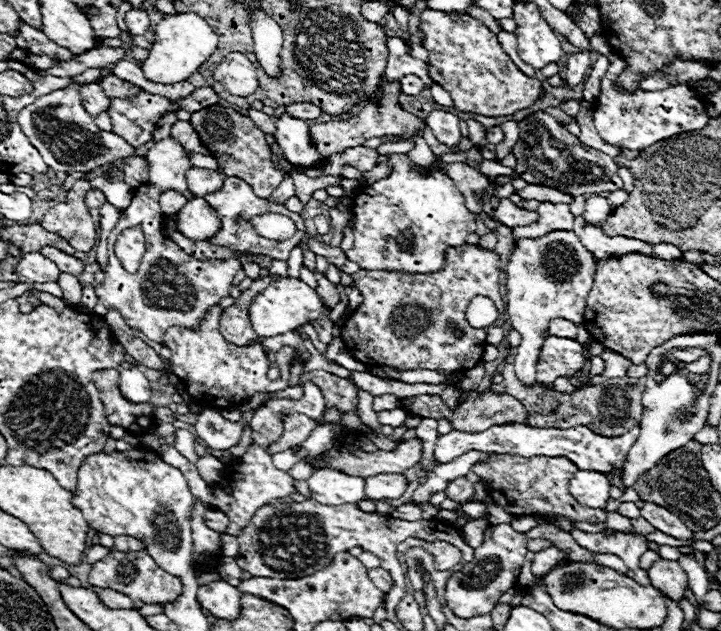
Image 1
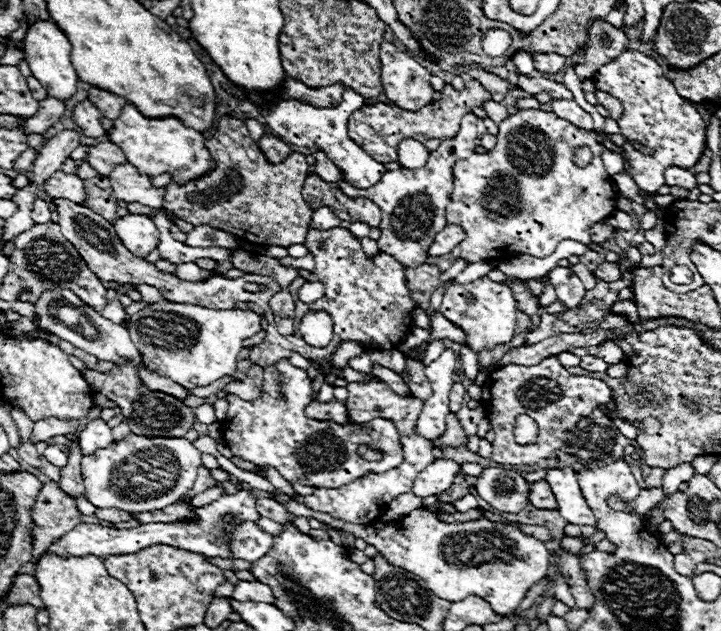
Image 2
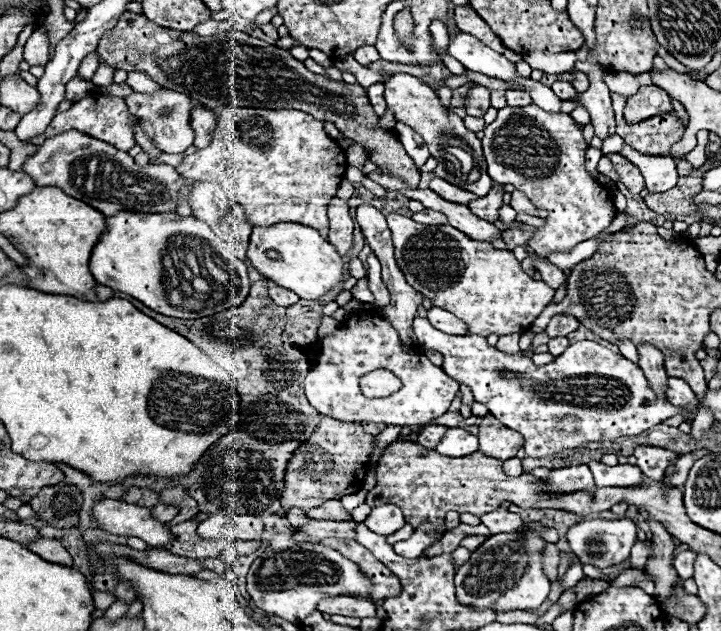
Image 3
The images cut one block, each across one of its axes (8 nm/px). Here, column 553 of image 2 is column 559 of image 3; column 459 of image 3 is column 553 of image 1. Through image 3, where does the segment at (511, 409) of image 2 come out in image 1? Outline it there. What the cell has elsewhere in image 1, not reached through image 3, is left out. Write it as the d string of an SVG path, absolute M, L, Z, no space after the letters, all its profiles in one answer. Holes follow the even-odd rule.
M548 336L538 356L536 380L554 382L558 376L570 378L584 364L586 364L586 358L582 354L582 346L576 340Z

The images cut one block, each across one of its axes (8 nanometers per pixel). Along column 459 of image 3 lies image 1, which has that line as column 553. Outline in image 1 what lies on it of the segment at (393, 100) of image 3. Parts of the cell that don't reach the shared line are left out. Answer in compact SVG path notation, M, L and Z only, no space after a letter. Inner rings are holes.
M538 110L526 116L522 122L518 122L518 128L520 134L512 152L516 156L516 172L528 184L552 186L572 196L600 194L600 192L612 192L622 188L616 162L608 154L584 146L554 116ZM594 166L598 172L596 176L594 176Z

